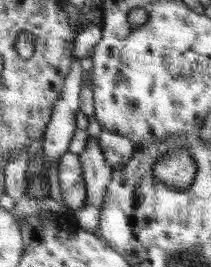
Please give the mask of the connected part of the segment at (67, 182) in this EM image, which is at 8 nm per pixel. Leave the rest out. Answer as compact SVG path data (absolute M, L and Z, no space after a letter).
M65 152L58 161L58 179L63 202L71 211L86 205L87 190L82 176L82 165L79 154Z

